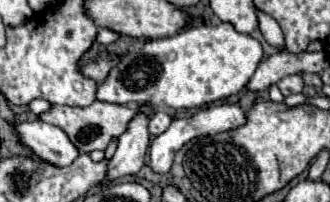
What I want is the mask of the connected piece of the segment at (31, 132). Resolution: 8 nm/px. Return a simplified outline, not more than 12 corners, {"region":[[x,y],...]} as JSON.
{"region":[[34,120],[16,124],[24,146],[54,166],[80,156],[66,132]]}

